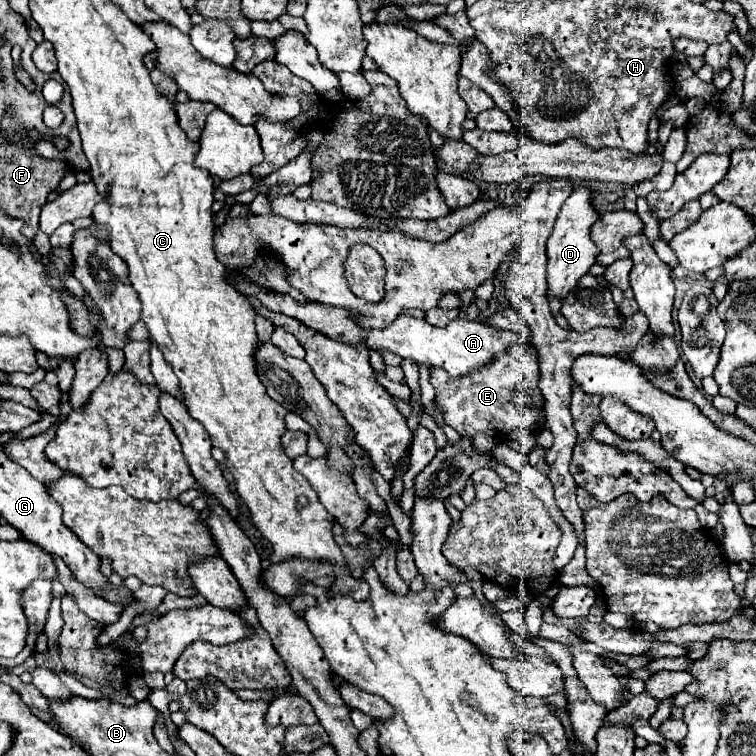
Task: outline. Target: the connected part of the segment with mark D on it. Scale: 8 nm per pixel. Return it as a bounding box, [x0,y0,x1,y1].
[547,187,599,301]

